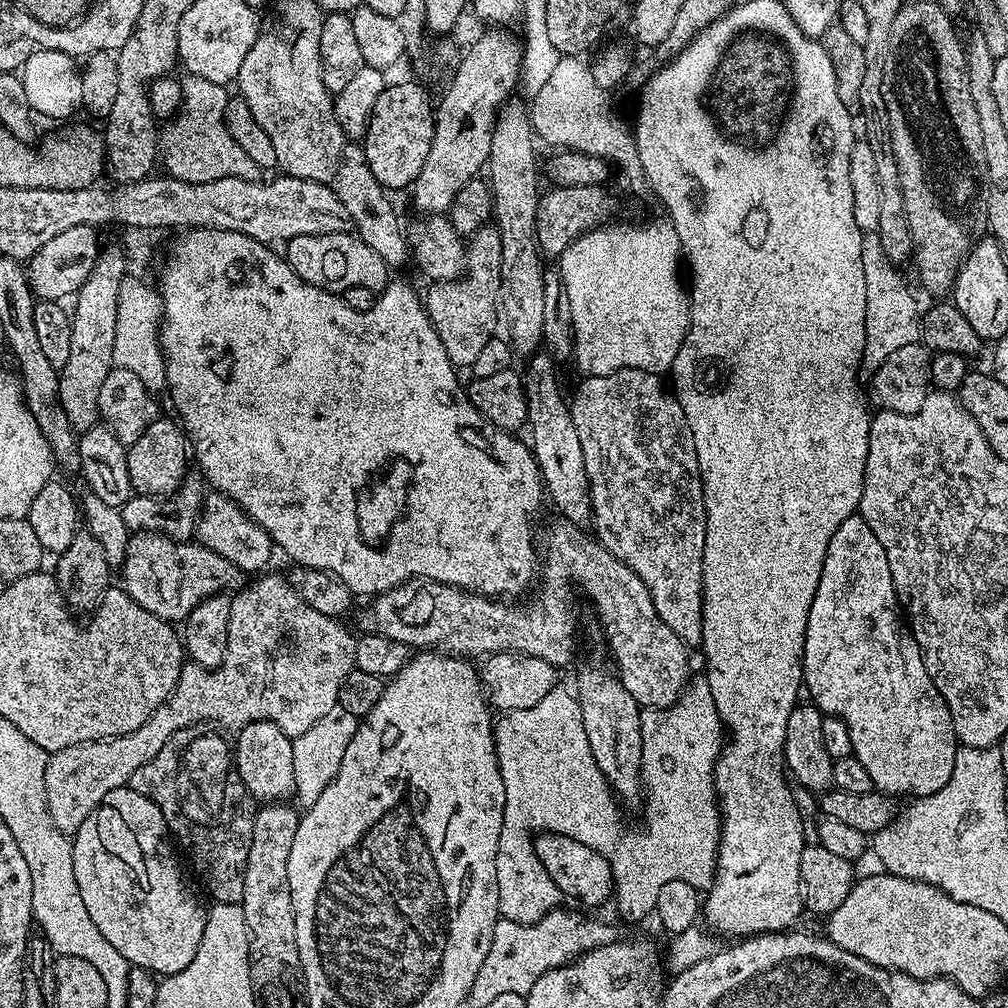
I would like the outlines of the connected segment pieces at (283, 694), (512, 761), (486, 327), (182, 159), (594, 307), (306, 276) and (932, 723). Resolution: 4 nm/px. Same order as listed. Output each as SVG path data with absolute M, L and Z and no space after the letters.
M268 575L253 579L256 580L253 584L251 581L235 593L230 606L226 652L220 667L209 670L191 662L185 663L172 695L151 712L138 730L125 736L109 736L106 740L82 740L66 750L49 755L44 789L48 813L58 830L65 834L77 832L82 822L86 822L88 815L100 805L102 798L106 798L106 794L115 788L125 787L130 774L134 774L138 766L150 762L150 758L154 758L154 754L158 754L158 750L162 750L162 746L166 746L168 739L178 730L205 722L239 730L253 720L272 720L287 736L295 738L310 730L322 714L337 707L338 690L356 663L354 650L357 637L351 636L340 625L339 619L320 614L313 606L308 606L283 575Z
M553 690L542 698L542 702L526 710L501 715L494 724L496 761L506 794L502 834L498 838L496 851L496 885L500 916L519 924L538 922L548 912L557 911L562 903L558 886L554 886L550 874L546 874L546 868L538 862L533 834L555 830L556 820L560 820L556 812L584 812L584 832L588 832L588 840L604 840L604 832L612 832L612 806L618 802L602 770L598 770L594 754L590 754L590 742L586 742L586 730L582 726L580 701L571 691L560 691Z
M483 226L475 233L473 233L466 244L466 271L459 278L455 280L441 280L439 282L429 283L428 296L423 297L422 303L425 310L428 311L430 322L434 326L434 330L438 330L438 338L442 338L442 346L446 346L446 354L450 358L450 362L456 365L457 369L464 370L471 364L476 364L480 360L480 355L488 348L488 343L492 340L492 335L496 332L496 316L498 320L498 297L501 295L502 289L500 287L500 267L502 266L502 242L500 241L500 234L496 231L495 227Z
M181 75L178 83L180 85L180 96L184 100L184 109L180 112L180 117L162 132L162 164L166 169L167 175L174 177L176 180L185 180L191 184L201 184L202 182L210 182L217 180L223 176L236 176L239 179L255 181L258 176L258 169L254 158L250 158L250 154L246 154L246 150L242 150L242 146L238 146L238 142L234 142L234 138L230 134L227 124L224 122L224 112L228 109L228 101L230 99L229 89L223 84L215 84L214 82L206 82L206 78L198 78L197 76Z
M667 219L661 224L653 227L637 227L635 223L629 224L612 224L601 226L585 233L584 236L578 237L569 248L561 253L558 257L558 269L561 274L562 282L565 284L566 295L570 298L570 311L573 314L573 334L575 336L574 359L576 364L584 371L585 377L605 376L614 374L623 368L637 368L647 372L664 374L669 371L678 358L678 350L684 341L684 335L688 332L688 309L690 307L690 296L686 291L686 284L680 281L680 268L682 272L682 249L680 239L674 230L674 226Z
M351 231L318 234L317 236L294 237L293 240L287 242L286 249L288 249L288 252L286 251L288 265L290 265L306 283L313 284L319 288L325 288L327 292L343 294L348 288L366 286L379 294L388 286L390 279L388 264L382 262L382 258L378 258L378 254L374 254L374 250L370 250L370 246L366 246L366 242L362 242L360 237Z
M859 514L846 518L828 543L818 590L806 622L802 680L806 692L812 695L811 703L824 716L837 716L846 722L852 755L866 766L875 791L893 798L919 798L942 790L950 782L958 751L950 710L926 670L920 647L902 623L886 550L882 550L882 542L874 538L874 530Z

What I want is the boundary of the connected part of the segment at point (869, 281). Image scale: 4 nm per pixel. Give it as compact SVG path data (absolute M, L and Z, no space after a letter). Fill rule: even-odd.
M875 231L865 232L862 242L862 275L866 278L866 346L862 364L869 373L876 372L882 366L882 362L886 362L886 358L890 358L890 354L902 350L902 346L910 346L921 339L922 308L916 305L911 290L904 285L898 272L899 269L892 265L890 258L886 258L878 234Z

